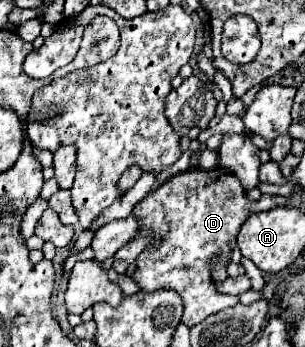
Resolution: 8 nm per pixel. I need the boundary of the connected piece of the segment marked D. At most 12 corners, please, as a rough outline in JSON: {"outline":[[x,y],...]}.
{"outline":[[225,169],[179,173],[133,209],[143,291],[175,289],[193,327],[239,303],[217,293],[213,257],[229,261],[251,213]]}

